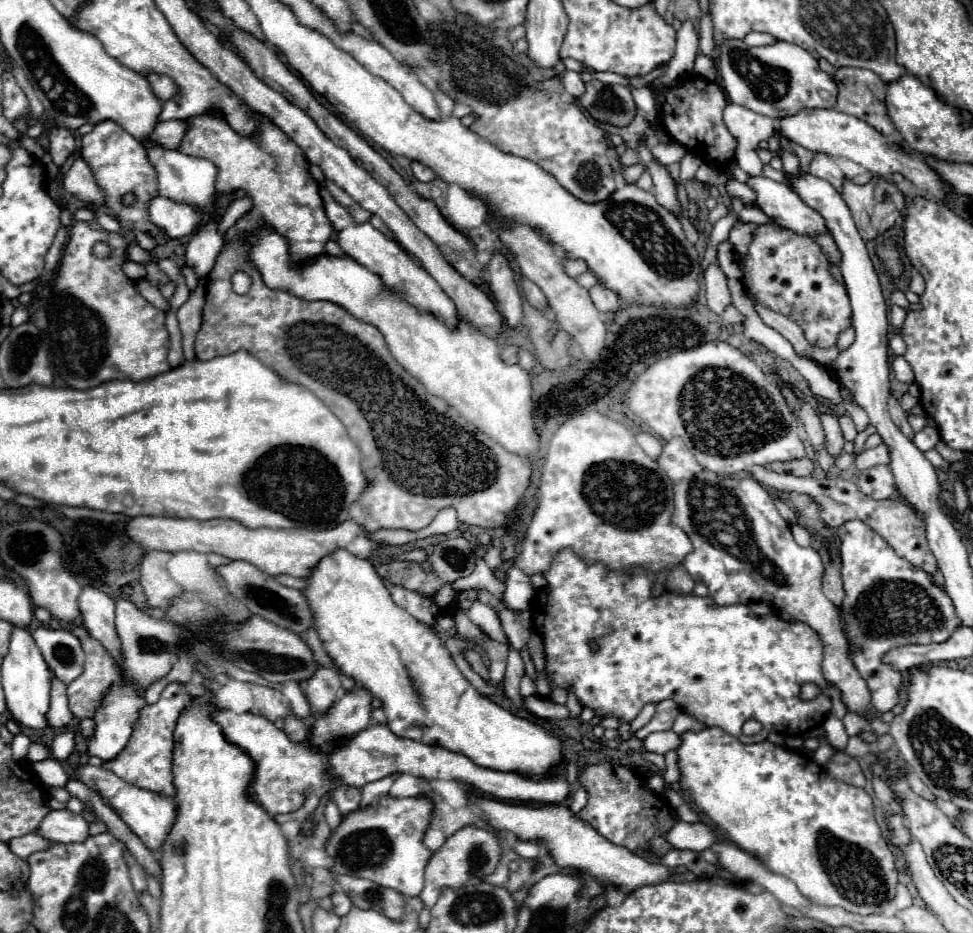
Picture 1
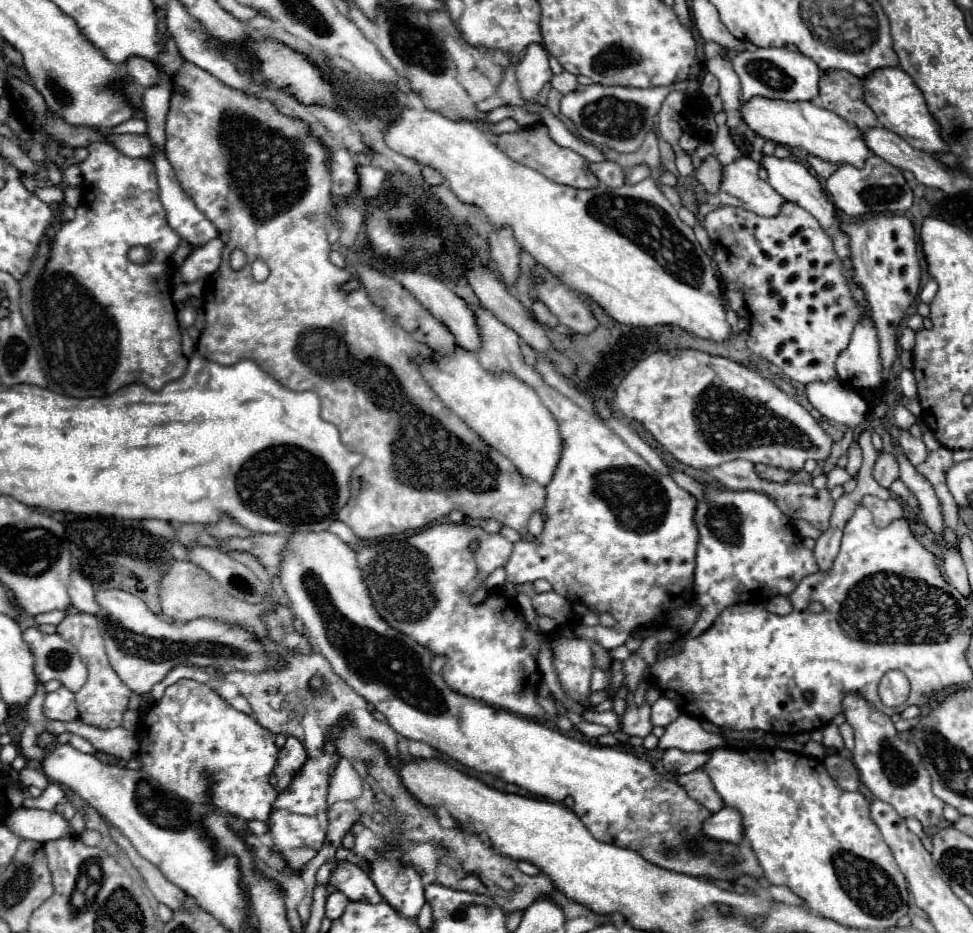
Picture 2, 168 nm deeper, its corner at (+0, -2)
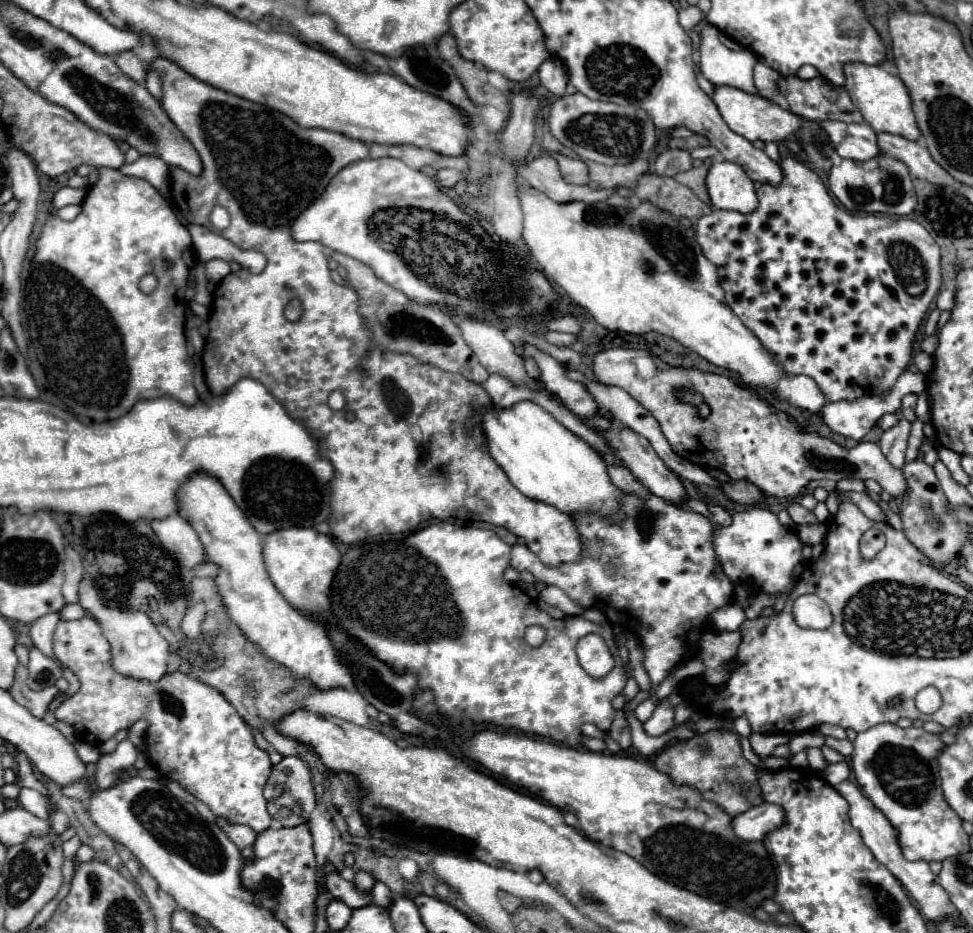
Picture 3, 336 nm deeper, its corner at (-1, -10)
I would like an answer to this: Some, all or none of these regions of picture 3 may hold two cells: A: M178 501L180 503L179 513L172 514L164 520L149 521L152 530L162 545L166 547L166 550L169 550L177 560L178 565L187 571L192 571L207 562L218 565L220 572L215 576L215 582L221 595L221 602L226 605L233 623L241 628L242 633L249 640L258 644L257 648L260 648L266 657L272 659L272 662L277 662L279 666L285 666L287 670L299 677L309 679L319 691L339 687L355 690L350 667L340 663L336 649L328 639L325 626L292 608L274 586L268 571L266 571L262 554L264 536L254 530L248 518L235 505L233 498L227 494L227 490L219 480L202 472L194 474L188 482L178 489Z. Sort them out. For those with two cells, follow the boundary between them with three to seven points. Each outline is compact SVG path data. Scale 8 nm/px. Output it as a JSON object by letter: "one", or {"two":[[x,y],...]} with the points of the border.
{"A":{"two":[[178,514],[185,518],[195,531],[207,561]]}}

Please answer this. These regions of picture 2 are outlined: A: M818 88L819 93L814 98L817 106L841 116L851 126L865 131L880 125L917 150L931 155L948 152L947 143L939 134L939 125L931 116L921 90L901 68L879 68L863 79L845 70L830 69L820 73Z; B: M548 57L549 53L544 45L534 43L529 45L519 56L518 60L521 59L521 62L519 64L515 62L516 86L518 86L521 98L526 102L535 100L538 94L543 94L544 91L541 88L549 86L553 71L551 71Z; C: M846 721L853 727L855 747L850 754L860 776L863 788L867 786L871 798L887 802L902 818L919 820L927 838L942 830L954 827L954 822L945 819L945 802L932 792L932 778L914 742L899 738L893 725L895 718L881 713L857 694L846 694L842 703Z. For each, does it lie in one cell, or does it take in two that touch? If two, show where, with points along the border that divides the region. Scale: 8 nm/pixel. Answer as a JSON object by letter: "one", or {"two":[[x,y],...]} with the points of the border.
{"A":{"two":[[862,79],[864,103],[873,112],[878,124]]},"B":"one","C":"one"}

